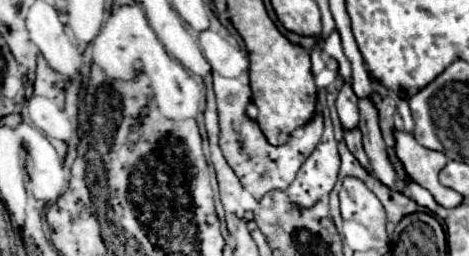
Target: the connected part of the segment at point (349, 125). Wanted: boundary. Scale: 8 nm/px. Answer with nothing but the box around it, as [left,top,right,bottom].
[337,82,359,130]

